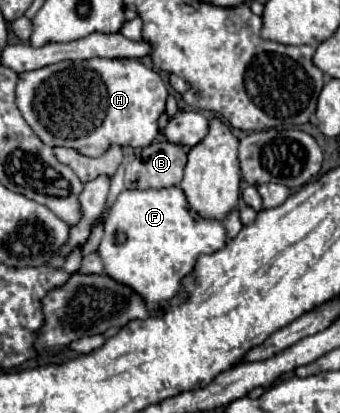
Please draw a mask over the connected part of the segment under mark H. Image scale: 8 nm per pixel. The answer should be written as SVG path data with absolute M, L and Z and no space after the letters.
M86 59L86 61L62 61L38 71L18 75L16 105L32 131L48 147L74 147L84 155L100 155L108 145L146 147L158 135L158 117L166 109L168 89L162 77L142 65L136 59Z

